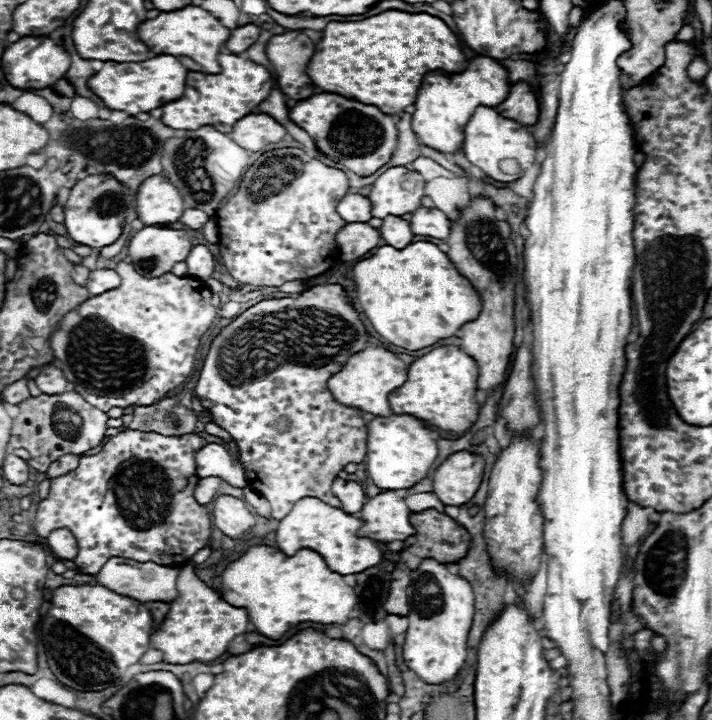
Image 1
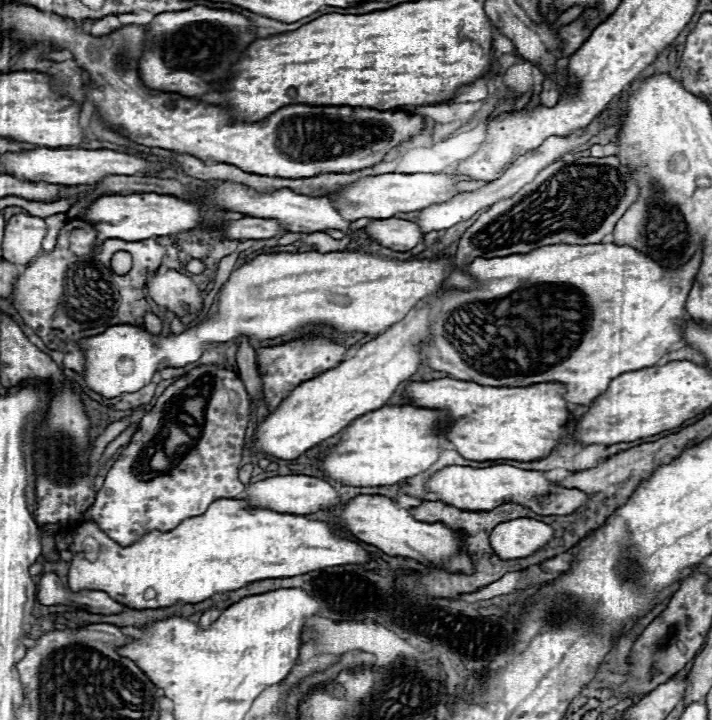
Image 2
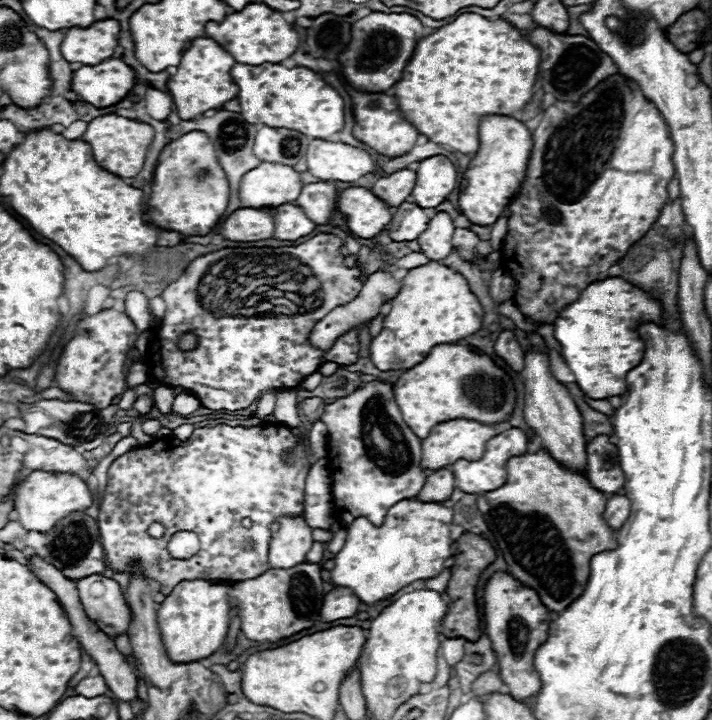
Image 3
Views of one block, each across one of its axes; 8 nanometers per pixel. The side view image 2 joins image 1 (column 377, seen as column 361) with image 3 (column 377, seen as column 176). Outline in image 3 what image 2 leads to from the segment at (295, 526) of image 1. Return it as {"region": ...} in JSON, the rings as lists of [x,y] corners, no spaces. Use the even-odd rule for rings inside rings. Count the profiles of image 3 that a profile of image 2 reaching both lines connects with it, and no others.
{"region":[[[400,500],[400,504],[394,504],[380,526],[358,516],[346,530],[342,550],[334,556],[334,570],[330,570],[332,582],[352,588],[364,604],[374,604],[390,598],[414,580],[436,576],[444,570],[444,560],[452,556],[452,516],[454,512],[438,502],[418,500]]]}

